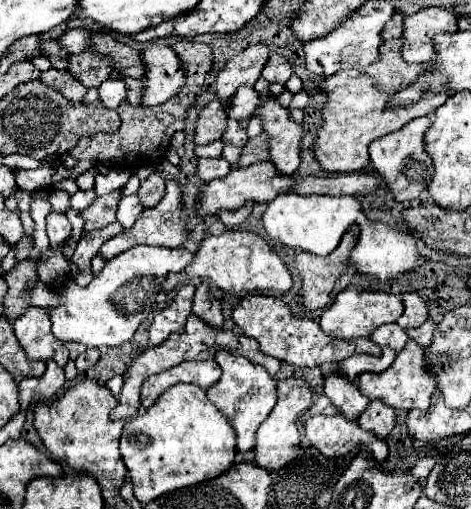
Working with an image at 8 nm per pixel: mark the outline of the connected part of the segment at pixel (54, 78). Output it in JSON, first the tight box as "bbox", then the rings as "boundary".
{"bbox":[40,68,86,102],"boundary":[[[50,68],[50,70],[46,70],[46,72],[40,74],[40,80],[46,86],[56,88],[70,102],[80,102],[82,96],[86,94],[86,88],[78,80],[74,80],[66,70],[54,70],[54,68]]]}

